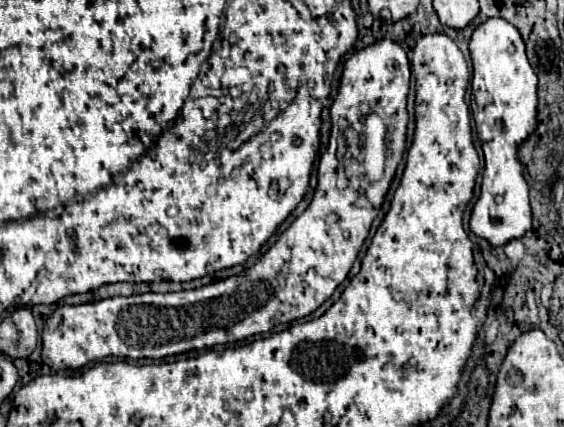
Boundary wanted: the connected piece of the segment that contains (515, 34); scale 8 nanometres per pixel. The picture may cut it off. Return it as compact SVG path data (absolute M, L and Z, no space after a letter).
M489 18L479 24L471 36L469 52L473 60L473 90L487 90L493 98L485 108L473 106L477 136L485 154L485 168L481 196L473 206L469 228L491 246L503 246L513 238L521 238L531 228L529 186L523 178L517 150L535 130L537 74L525 56L525 44L519 30L503 18Z

